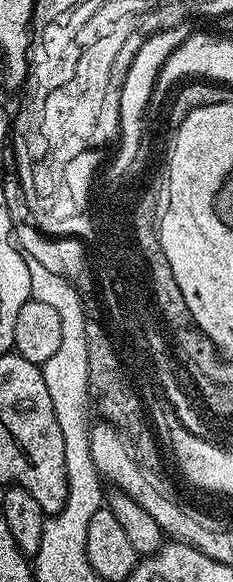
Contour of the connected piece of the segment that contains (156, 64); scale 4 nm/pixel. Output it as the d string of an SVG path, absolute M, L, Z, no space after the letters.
M185 20L165 30L159 30L156 34L151 34L142 44L142 48L138 48L134 60L130 60L130 68L126 72L126 80L122 84L122 96L120 97L118 145L114 150L118 156L116 170L128 169L129 165L134 162L134 158L141 156L140 145L144 142L144 113L146 115L149 113L152 89L161 81L160 73L166 60L170 60L172 53L194 33L194 26L191 24L191 21Z

